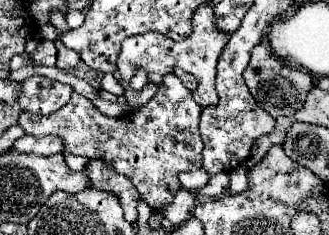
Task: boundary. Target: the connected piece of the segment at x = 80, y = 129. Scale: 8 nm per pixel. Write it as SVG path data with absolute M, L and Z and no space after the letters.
M168 74L158 88L156 96L136 112L128 112L120 118L104 116L88 98L72 94L68 104L54 116L36 116L22 112L18 124L30 136L58 136L62 140L62 154L86 156L90 160L104 160L114 166L116 172L128 176L138 188L142 200L152 210L168 206L176 192L182 188L178 174L202 168L202 138L198 134L202 108L194 102L192 92L182 84L176 74Z

